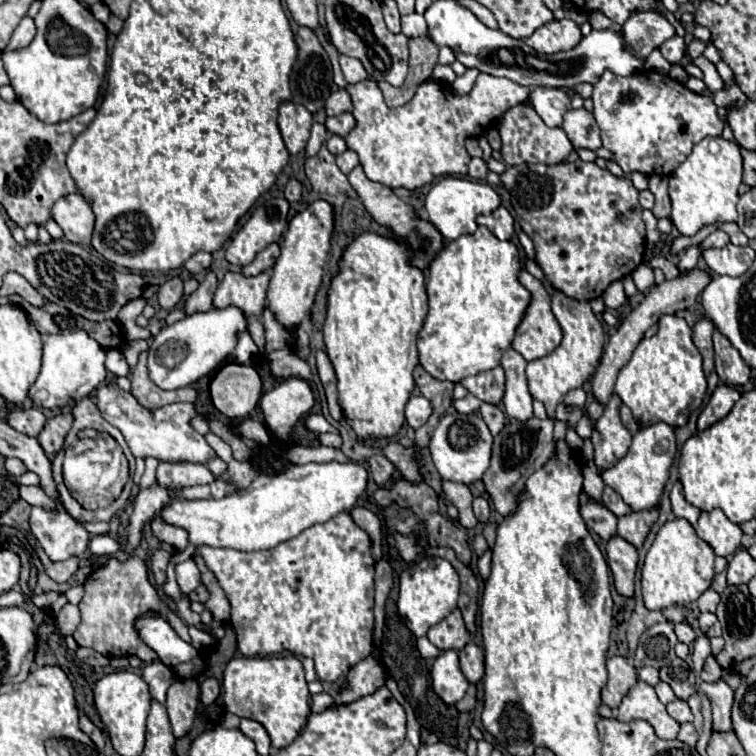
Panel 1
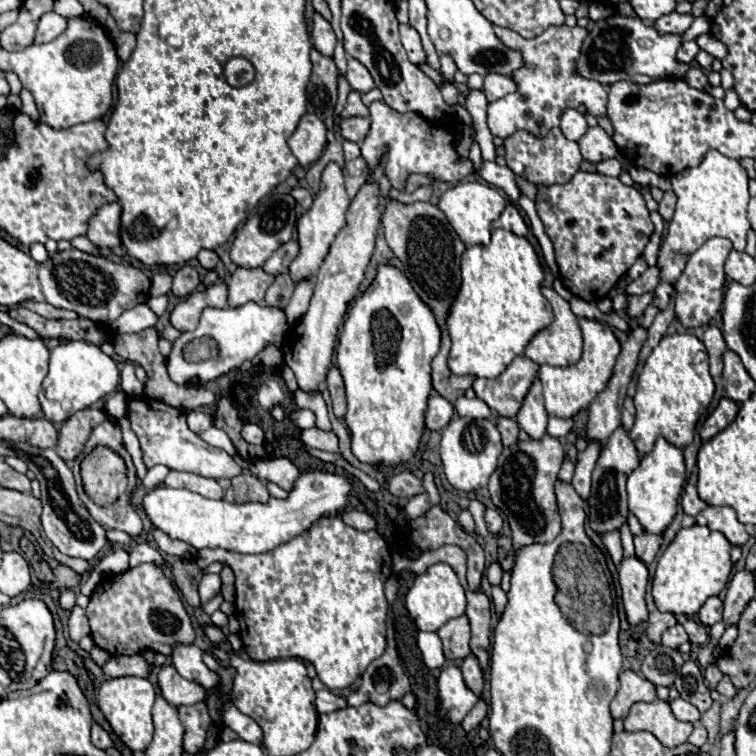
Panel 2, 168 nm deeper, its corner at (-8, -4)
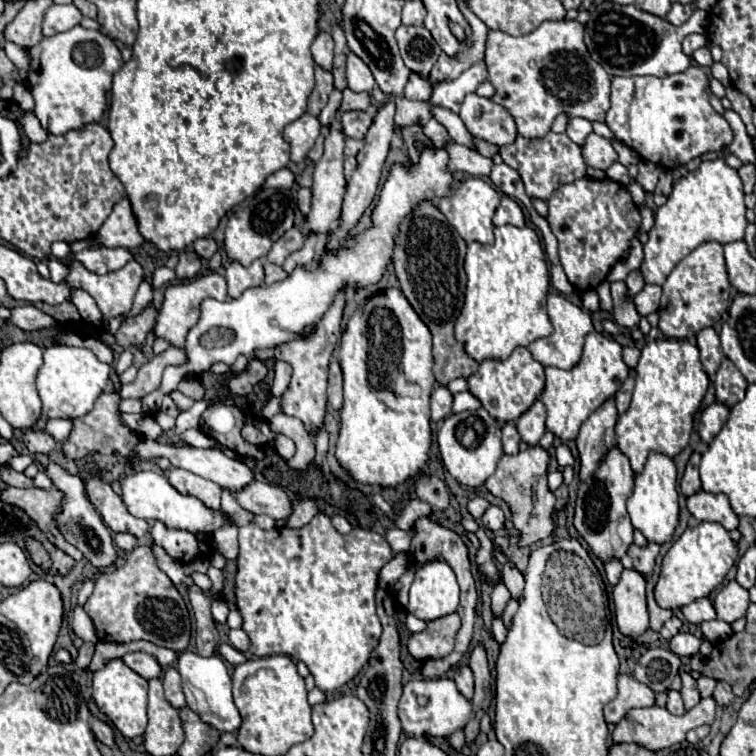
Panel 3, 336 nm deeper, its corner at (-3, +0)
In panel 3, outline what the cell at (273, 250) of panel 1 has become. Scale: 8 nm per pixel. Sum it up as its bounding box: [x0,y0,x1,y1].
[267,228,305,264]

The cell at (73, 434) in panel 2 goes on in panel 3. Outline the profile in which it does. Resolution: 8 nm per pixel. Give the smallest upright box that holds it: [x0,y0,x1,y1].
[63,392,143,460]

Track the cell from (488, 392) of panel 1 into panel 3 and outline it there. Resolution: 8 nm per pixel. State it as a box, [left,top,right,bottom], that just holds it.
[467,346,545,424]

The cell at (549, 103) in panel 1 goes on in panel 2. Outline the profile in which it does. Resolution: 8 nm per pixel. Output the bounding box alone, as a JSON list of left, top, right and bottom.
[560,110,588,140]

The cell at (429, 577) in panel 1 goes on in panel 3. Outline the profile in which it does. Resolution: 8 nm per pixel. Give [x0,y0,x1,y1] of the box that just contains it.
[407,562,459,622]

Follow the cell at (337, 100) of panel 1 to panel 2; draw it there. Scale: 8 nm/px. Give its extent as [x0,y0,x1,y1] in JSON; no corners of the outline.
[340,92,368,118]

